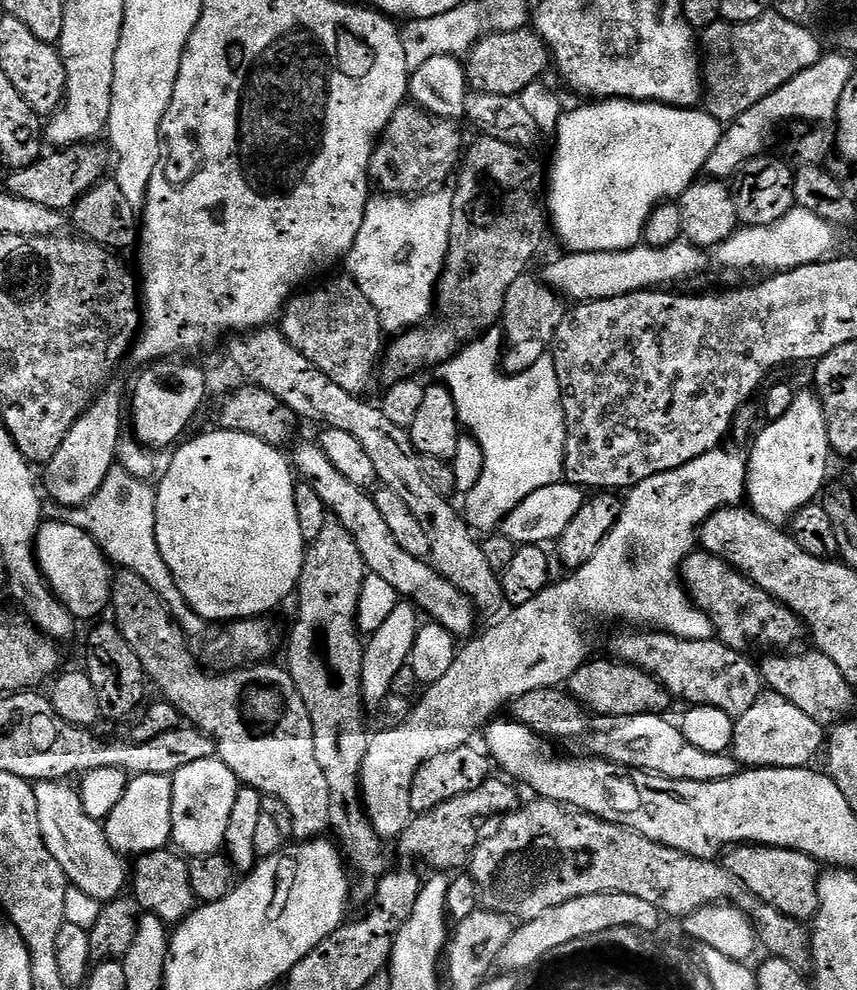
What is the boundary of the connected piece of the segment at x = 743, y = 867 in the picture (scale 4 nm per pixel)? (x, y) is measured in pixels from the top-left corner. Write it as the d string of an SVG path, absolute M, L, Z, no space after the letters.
M738 844L729 847L723 853L722 863L724 868L730 870L749 893L753 892L757 896L755 899L759 903L773 904L782 914L801 922L811 921L815 917L820 905L818 892L822 868L813 856L808 856L805 852L799 852L793 848L775 848L769 844Z

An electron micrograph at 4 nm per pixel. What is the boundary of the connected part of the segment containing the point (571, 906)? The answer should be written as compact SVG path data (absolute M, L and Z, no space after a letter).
M607 892L570 898L570 902L554 906L554 910L538 914L538 918L517 923L510 934L510 942L506 942L506 946L502 946L502 954L496 956L496 964L504 967L508 974L518 974L533 969L543 961L546 954L550 954L550 950L558 950L558 946L566 946L566 942L574 942L583 936L615 928L652 934L652 931L659 926L660 920L662 921L662 914L659 910L650 906L646 898L638 898L638 894Z

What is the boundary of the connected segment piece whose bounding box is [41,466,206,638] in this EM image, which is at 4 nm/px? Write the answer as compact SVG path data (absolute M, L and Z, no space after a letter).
M113 467L106 474L98 494L94 494L84 504L76 508L66 507L56 501L45 501L41 505L41 515L47 521L60 521L73 524L88 532L94 542L113 565L130 570L158 594L158 598L167 606L169 612L189 637L200 636L206 628L206 622L182 598L174 578L170 574L170 566L162 558L158 550L156 537L156 489L149 481L134 478L125 468Z

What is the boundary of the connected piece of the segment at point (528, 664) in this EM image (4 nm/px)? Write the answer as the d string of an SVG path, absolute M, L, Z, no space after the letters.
M717 450L707 452L698 458L694 458L688 464L684 464L681 468L674 470L666 470L659 472L654 478L646 478L646 482L636 485L623 497L624 509L620 515L620 521L614 526L614 530L610 530L610 534L606 538L606 542L602 542L602 546L598 546L598 551L594 554L594 558L590 558L590 562L586 562L586 566L575 569L565 580L549 583L548 587L543 588L538 595L530 598L530 602L515 605L511 609L512 613L505 618L501 624L496 624L493 628L488 628L484 633L473 635L467 641L468 644L457 651L454 658L454 664L442 678L439 678L433 684L427 685L424 697L421 695L415 701L410 718L406 718L404 724L399 724L393 728L384 728L380 733L373 735L368 741L368 749L366 750L366 758L362 762L362 774L360 775L360 792L364 797L364 808L368 811L370 822L374 826L374 830L385 842L395 841L406 830L406 826L412 821L413 810L410 806L410 792L414 786L414 774L418 774L421 766L430 758L434 758L434 754L444 754L446 750L458 750L465 747L469 743L468 740L476 731L479 733L497 715L496 712L500 707L511 705L513 700L518 699L522 694L530 694L530 690L538 690L539 688L559 688L567 685L568 679L574 674L574 670L578 670L578 666L582 666L585 660L589 659L588 640L584 637L584 627L591 620L621 620L624 626L639 626L641 629L652 629L657 632L669 632L674 634L679 640L710 640L715 637L716 626L712 623L712 619L707 616L704 611L696 604L693 604L688 593L684 591L684 582L680 578L680 567L684 564L685 556L694 551L698 544L698 529L706 522L706 518L710 518L710 514L714 514L720 508L731 508L739 505L746 496L746 485L748 482L748 456L740 452L724 452L725 450Z

